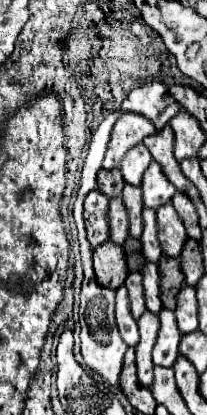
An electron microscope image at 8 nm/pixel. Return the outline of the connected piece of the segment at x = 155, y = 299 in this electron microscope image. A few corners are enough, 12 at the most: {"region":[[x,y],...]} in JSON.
{"region":[[146,263],[144,297],[146,309],[160,313],[160,275],[156,263]]}

